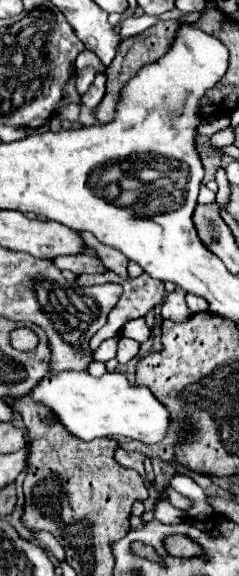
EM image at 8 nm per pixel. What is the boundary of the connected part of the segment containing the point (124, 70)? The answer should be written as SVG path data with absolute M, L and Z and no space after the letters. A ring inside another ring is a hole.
M158 22L156 26L148 28L146 32L126 38L122 40L122 44L118 46L116 58L112 60L112 64L106 68L106 96L102 98L100 106L96 108L96 120L106 124L114 118L116 114L116 106L120 102L120 94L122 88L126 86L126 82L138 74L138 70L144 64L152 64L154 60L158 60L160 56L164 56L166 52L162 52L162 22Z

